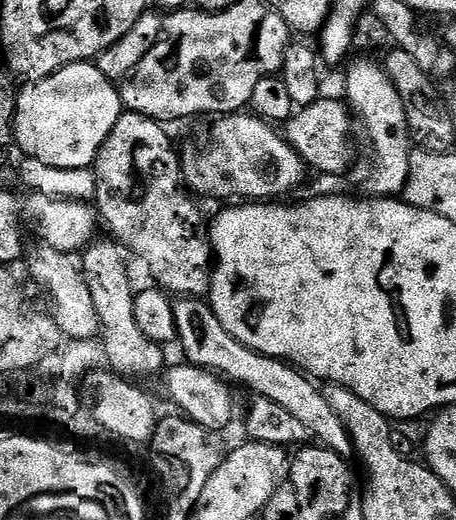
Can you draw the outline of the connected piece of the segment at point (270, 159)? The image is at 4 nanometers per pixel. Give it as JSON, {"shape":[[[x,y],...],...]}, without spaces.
{"shape":[[[242,110],[214,119],[212,123],[209,137],[202,144],[189,144],[180,153],[184,183],[198,197],[241,196],[237,198],[269,202],[284,197],[281,195],[291,191],[307,173],[305,161],[284,135],[273,129],[276,127],[270,121]]]}

